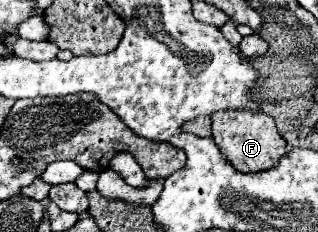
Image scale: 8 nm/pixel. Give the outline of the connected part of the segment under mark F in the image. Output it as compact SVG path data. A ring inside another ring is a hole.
M220 110L212 114L212 136L220 146L224 158L234 164L240 172L260 172L272 168L284 154L286 142L278 134L276 124L270 116L256 110Z

